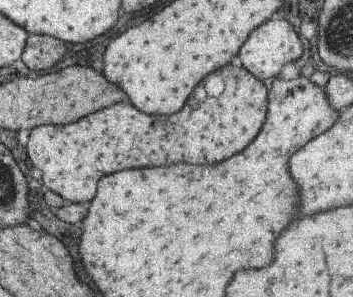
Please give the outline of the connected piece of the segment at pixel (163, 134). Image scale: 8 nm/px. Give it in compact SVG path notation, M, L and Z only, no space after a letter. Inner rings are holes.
M226 65L226 67L222 67L222 69L218 69L216 73L214 73L214 77L216 77L216 85L218 83L222 83L222 91L218 93L218 95L208 95L208 91L204 89L204 85L202 83L206 83L206 81L200 81L196 87L194 87L194 91L188 95L188 99L186 99L186 103L184 103L184 107L179 109L176 113L170 114L169 116L161 116L161 115L148 115L144 112L138 111L135 107L132 107L128 101L118 102L105 108L100 108L91 114L85 115L83 118L77 119L72 123L67 124L58 124L58 125L50 125L46 124L43 126L36 126L32 128L29 132L27 144L25 145L26 153L28 159L30 159L30 163L36 169L40 169L42 187L41 189L48 189L59 195L63 200L69 202L75 202L76 204L88 203L95 194L95 189L97 186L97 181L104 174L111 174L112 172L117 172L123 170L124 168L136 167L136 169L140 169L140 167L152 167L152 165L162 165L162 163L176 163L176 161L184 161L184 163L216 163L216 161L222 161L222 159L228 159L230 155L234 155L234 153L238 153L238 151L242 151L252 139L254 139L254 135L256 135L256 131L260 129L263 121L265 120L265 115L267 112L267 90L264 84L260 80L257 80L249 71L242 69L242 67L236 67L236 65Z

